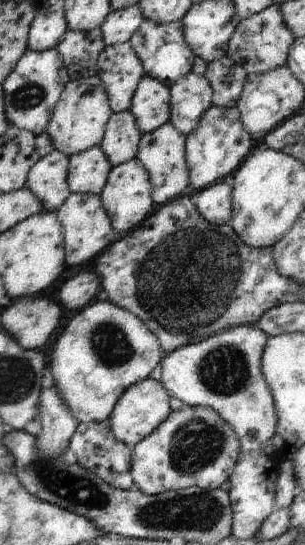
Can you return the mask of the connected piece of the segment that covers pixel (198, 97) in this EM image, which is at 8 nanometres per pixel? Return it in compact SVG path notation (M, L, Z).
M189 72L170 87L169 123L186 136L195 130L201 115L211 105L209 81L204 76Z

